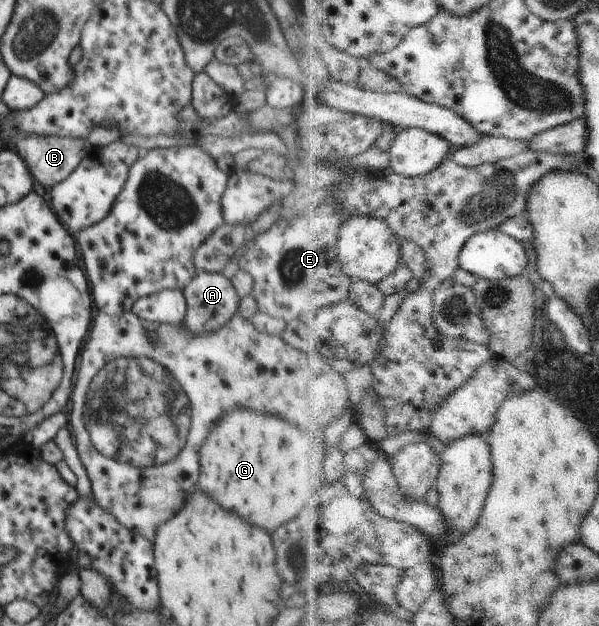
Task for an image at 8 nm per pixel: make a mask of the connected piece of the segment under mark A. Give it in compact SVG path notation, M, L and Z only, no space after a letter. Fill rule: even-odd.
M198 272L184 287L186 314L181 325L192 335L207 335L221 329L235 314L238 313L240 302L232 281L219 272Z

